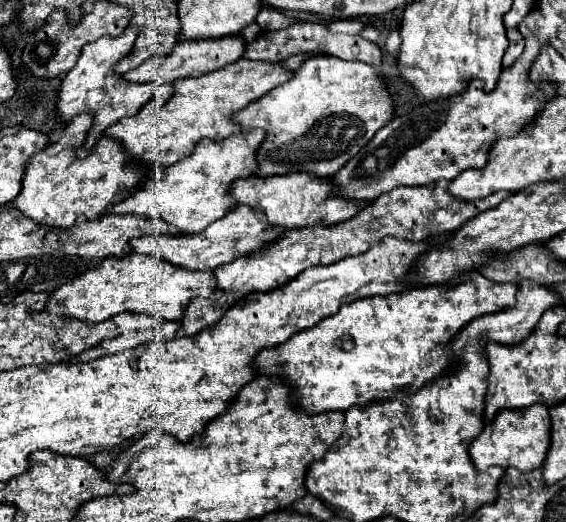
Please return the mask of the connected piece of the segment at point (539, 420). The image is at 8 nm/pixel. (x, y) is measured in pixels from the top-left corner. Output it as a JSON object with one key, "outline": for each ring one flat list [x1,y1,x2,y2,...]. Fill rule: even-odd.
{"outline":[[530,405,526,409,506,409,496,415,496,419,484,427,484,431,472,441,470,457,474,465,484,471,490,465,500,465,504,469,516,467,522,471,542,467,550,447,550,413,546,405]]}

